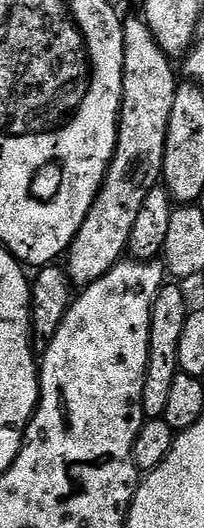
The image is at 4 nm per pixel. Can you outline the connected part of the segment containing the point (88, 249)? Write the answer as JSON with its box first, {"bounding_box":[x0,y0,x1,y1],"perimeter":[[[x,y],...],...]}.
{"bounding_box":[65,16,177,290],"perimeter":[[[136,16],[123,20],[123,101],[119,107],[119,137],[115,153],[97,198],[65,253],[66,274],[79,290],[97,282],[97,278],[124,259],[137,214],[146,195],[160,183],[163,175],[165,142],[169,134],[169,116],[173,114],[177,79],[171,69],[172,57],[163,53],[146,19]]]}

